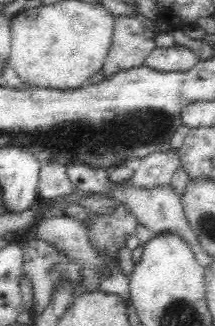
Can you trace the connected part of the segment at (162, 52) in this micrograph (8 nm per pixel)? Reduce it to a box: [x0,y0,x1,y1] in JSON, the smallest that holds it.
[145,44,199,72]

